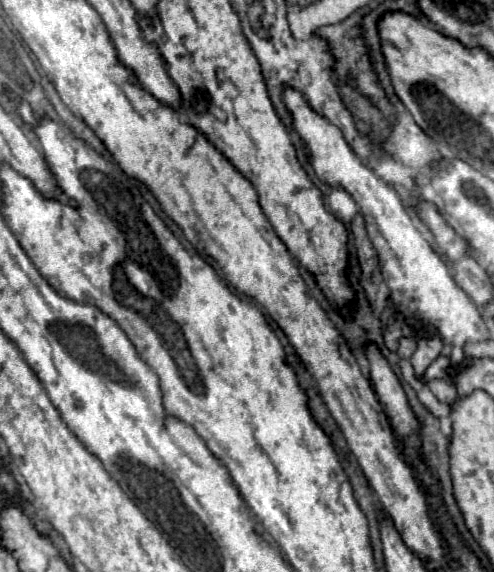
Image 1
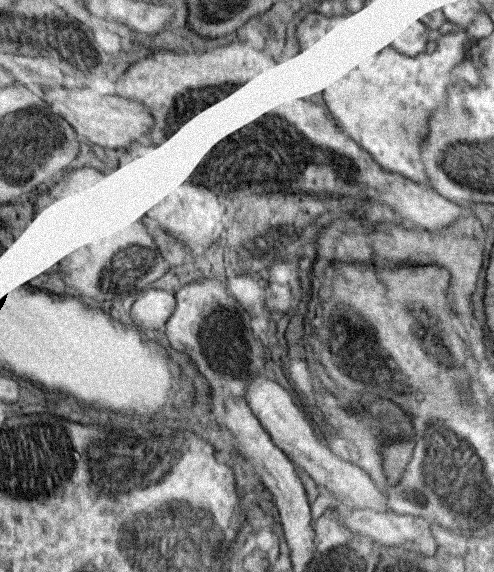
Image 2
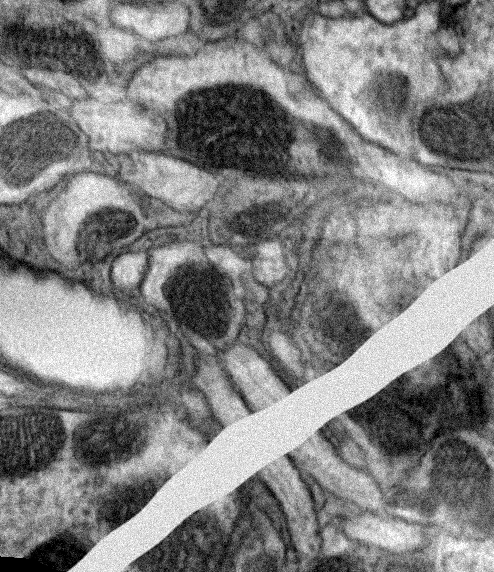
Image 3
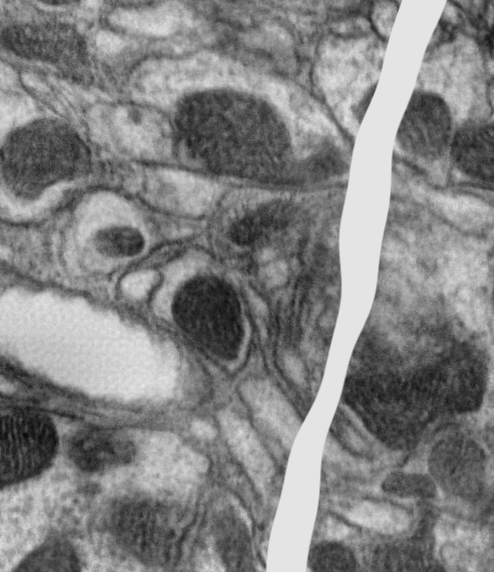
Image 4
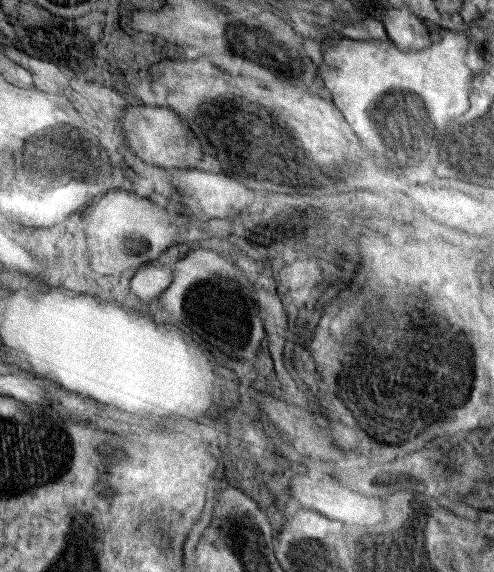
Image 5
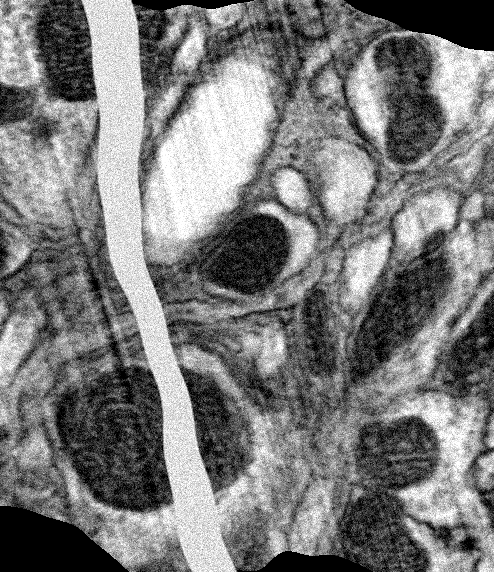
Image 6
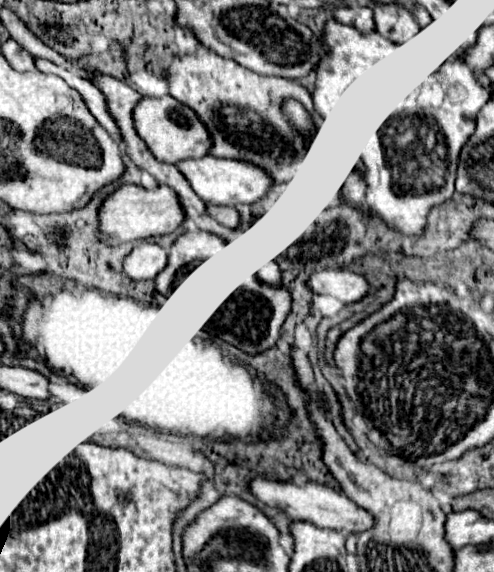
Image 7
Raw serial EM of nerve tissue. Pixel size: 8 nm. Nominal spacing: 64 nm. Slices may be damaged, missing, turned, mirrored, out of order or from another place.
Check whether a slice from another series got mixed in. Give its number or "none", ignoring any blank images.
1

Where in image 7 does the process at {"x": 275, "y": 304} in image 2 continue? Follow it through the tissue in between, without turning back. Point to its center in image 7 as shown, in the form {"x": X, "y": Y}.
{"x": 346, "y": 286}

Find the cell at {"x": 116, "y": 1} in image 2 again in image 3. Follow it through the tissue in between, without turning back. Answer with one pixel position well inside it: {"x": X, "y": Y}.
{"x": 153, "y": 22}

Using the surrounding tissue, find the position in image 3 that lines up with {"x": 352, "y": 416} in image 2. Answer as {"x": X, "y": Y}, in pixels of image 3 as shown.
{"x": 358, "y": 422}

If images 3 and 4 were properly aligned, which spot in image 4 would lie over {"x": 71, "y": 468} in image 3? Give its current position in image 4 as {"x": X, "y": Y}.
{"x": 61, "y": 474}

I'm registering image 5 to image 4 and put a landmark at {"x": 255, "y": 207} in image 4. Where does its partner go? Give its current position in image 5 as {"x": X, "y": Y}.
{"x": 271, "y": 211}

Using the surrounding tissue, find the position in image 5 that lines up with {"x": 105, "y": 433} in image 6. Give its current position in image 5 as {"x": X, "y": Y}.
{"x": 403, "y": 397}

